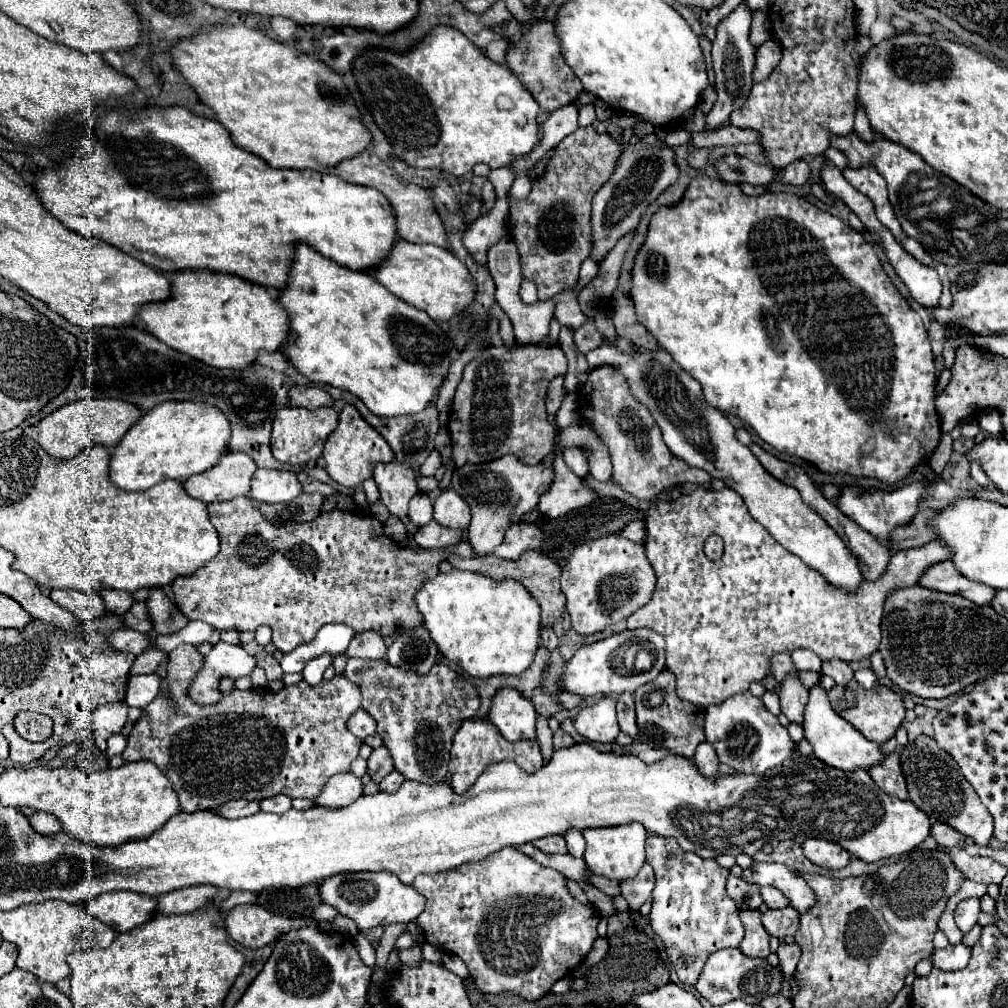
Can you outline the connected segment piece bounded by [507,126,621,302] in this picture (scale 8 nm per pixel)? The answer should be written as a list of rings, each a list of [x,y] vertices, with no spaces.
[[[593,126],[577,128],[569,134],[557,148],[547,166],[547,170],[533,180],[533,190],[527,200],[511,202],[509,208],[509,234],[515,238],[519,254],[521,254],[521,270],[523,278],[535,282],[539,290],[539,300],[545,302],[553,298],[563,288],[575,288],[579,282],[579,268],[585,258],[591,254],[591,198],[595,192],[609,180],[615,172],[617,160],[621,156],[621,146],[609,134],[597,134]]]

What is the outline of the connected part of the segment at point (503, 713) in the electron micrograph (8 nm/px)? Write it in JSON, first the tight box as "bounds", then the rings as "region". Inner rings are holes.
{"bounds":[489,688,537,742],"region":[[[503,688],[493,696],[489,720],[509,742],[535,740],[537,712],[525,696],[513,688]]]}

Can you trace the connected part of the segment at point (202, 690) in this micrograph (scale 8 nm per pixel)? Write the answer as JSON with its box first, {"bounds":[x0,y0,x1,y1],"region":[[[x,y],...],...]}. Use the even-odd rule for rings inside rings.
{"bounds":[187,642,255,706],"region":[[[219,642],[203,658],[203,668],[193,676],[187,688],[187,698],[201,706],[217,704],[221,700],[219,682],[223,678],[237,680],[241,676],[249,676],[255,666],[255,658],[241,646]]]}

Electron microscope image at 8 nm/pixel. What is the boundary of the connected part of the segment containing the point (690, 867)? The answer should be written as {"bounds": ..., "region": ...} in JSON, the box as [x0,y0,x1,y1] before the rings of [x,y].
{"bounds":[647,836,743,986],"region":[[[651,836],[647,838],[647,862],[653,866],[657,884],[653,890],[653,908],[649,914],[653,932],[663,940],[667,946],[669,962],[673,964],[679,980],[687,986],[693,986],[709,958],[709,954],[721,948],[737,948],[743,938],[743,924],[739,920],[739,910],[735,900],[731,900],[725,892],[725,882],[729,878],[729,870],[721,868],[717,860],[705,860],[693,852],[681,850],[677,840]]]}

